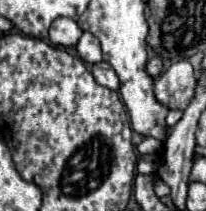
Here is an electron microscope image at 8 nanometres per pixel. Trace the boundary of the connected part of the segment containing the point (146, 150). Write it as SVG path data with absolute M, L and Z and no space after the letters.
M147 137L147 139L143 139L143 141L137 145L137 149L139 149L141 155L155 155L155 153L161 149L161 143L159 143L157 139L153 139L153 137Z

